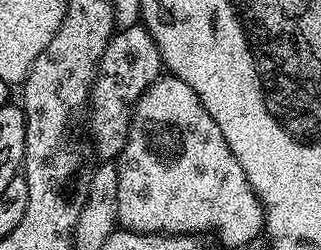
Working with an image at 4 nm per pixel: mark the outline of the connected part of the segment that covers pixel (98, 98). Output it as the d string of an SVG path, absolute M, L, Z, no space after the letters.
M143 25L117 29L113 33L102 52L100 63L96 65L90 91L92 110L96 113L96 154L100 160L119 159L128 139L128 127L132 125L132 108L161 74L160 53Z

